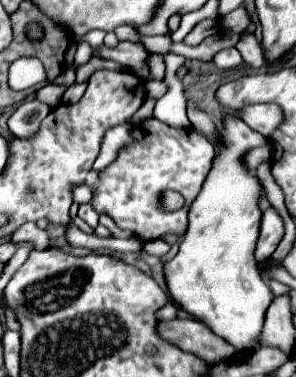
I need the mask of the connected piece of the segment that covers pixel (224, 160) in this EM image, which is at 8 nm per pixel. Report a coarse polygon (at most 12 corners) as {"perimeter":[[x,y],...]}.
{"perimeter":[[238,113],[164,263],[172,301],[256,349],[274,299],[254,261],[268,143]]}

